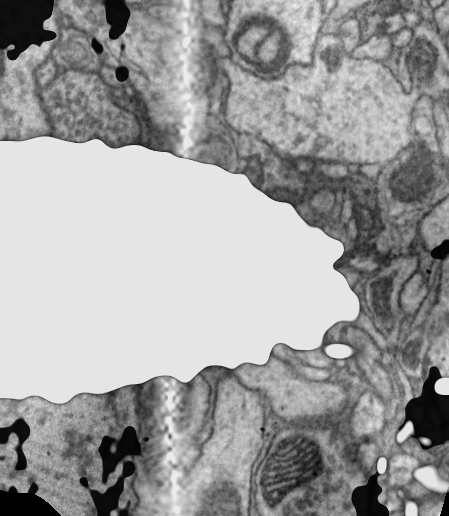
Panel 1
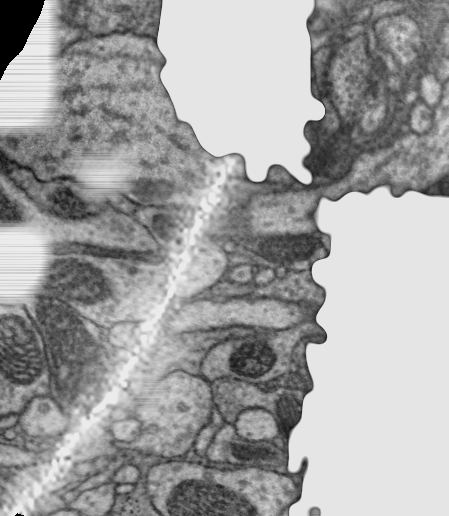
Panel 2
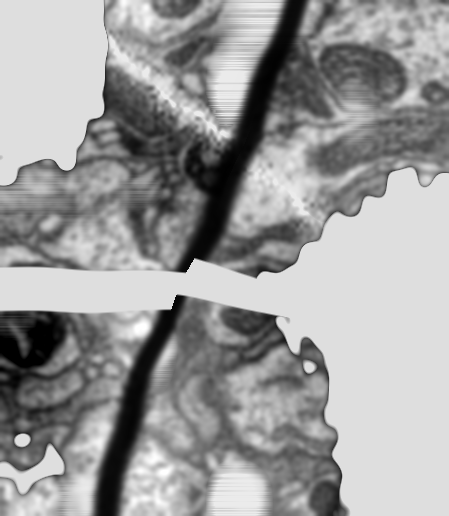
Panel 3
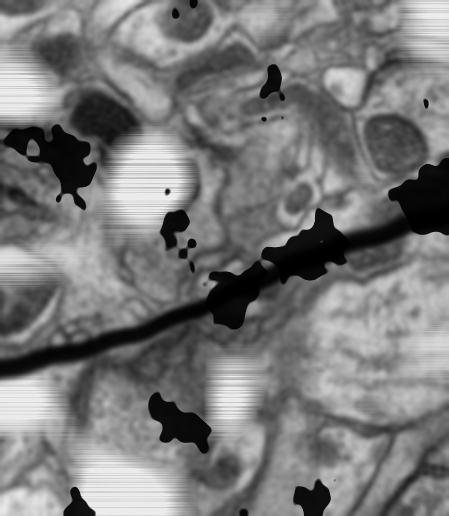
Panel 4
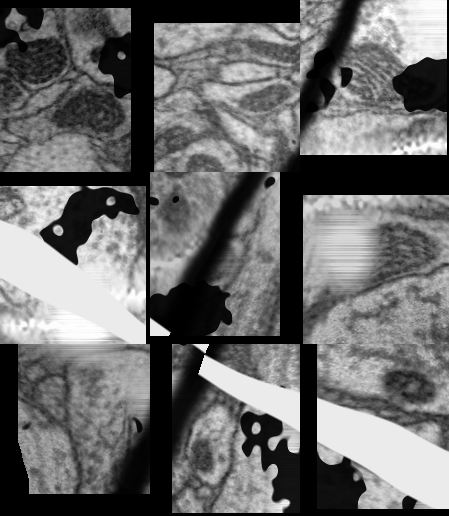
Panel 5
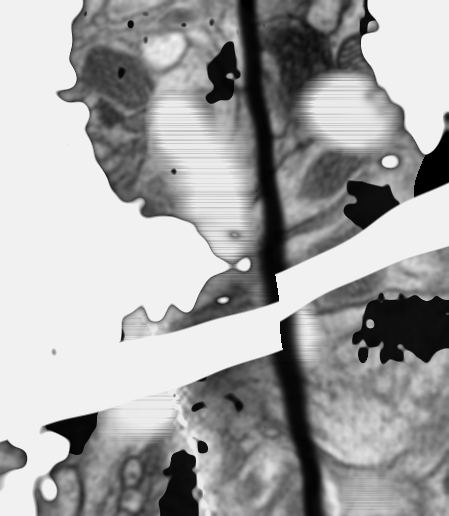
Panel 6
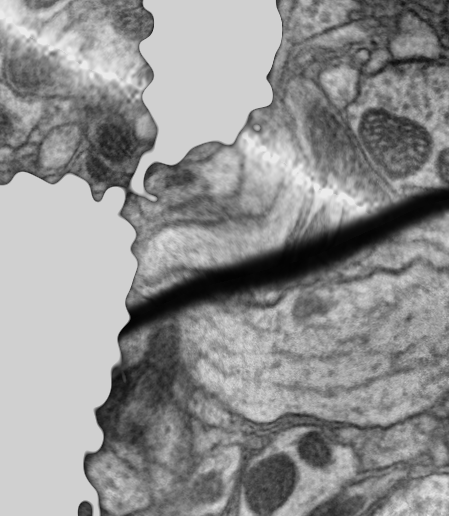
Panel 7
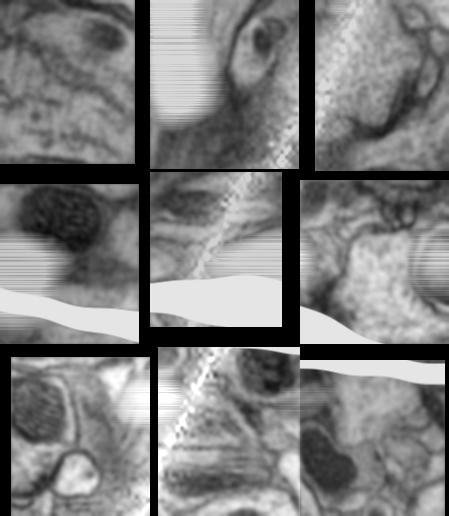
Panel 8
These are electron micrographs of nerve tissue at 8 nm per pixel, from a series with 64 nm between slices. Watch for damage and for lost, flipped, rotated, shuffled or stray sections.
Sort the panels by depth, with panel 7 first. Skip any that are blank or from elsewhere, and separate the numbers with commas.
7, 2, 6, 3, 4, 8, 5, 1

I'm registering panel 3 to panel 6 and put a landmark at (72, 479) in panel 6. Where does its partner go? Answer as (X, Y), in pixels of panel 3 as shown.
(52, 481)

